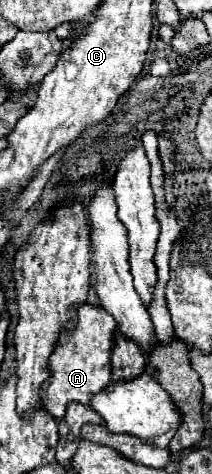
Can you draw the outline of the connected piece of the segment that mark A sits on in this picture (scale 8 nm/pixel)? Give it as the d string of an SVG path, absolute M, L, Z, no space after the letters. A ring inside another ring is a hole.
M83 304L77 308L77 328L73 332L63 332L59 344L51 356L53 376L49 386L41 392L43 408L55 418L61 420L65 416L69 402L79 402L89 406L91 396L97 390L103 390L111 382L111 350L117 332L117 322L103 308L95 308Z

